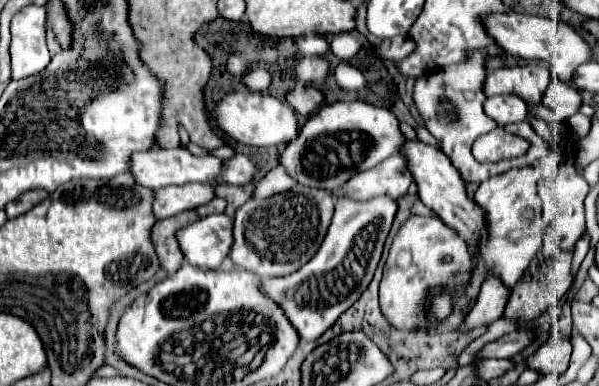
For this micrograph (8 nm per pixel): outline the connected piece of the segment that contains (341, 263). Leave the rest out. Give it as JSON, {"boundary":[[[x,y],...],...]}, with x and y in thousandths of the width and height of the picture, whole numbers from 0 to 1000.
{"boundary":[[[631,510],[608,526],[564,516],[554,583],[528,661],[487,712],[437,723],[437,759],[471,795],[501,878],[531,878],[614,744],[634,676],[641,619],[651,598],[661,541],[664,531],[648,521],[648,510]]]}

